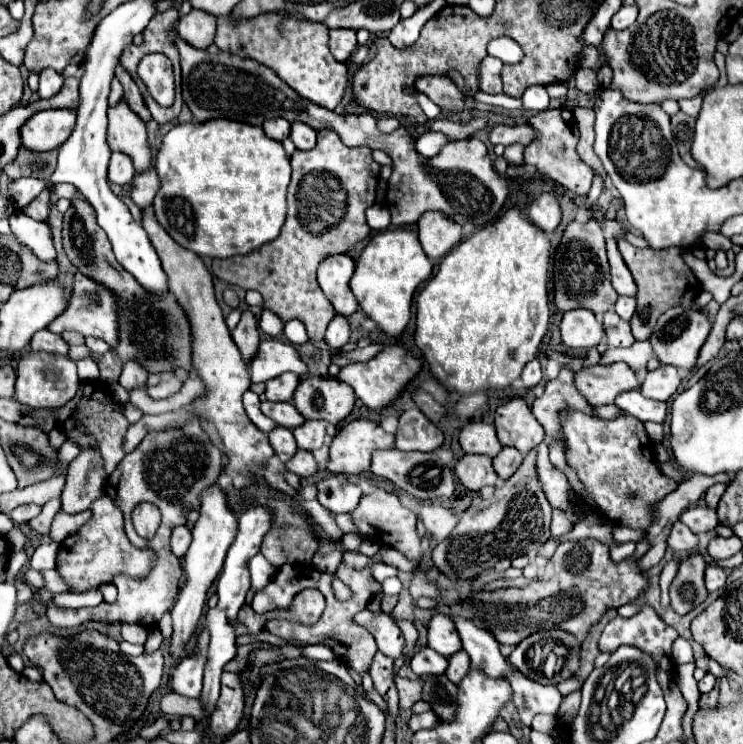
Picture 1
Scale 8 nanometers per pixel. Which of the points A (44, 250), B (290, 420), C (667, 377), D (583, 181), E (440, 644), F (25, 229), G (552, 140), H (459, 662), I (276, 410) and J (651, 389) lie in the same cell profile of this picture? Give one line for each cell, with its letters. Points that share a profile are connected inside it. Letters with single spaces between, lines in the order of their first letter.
A F
B I
C J
D G
E
H

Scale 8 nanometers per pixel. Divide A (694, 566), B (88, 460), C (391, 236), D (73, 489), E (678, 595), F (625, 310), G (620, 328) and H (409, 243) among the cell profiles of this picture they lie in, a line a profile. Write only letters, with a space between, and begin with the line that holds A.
A E
B D
C H
F
G

